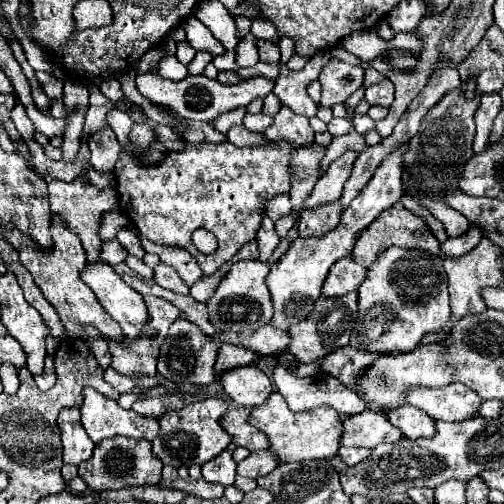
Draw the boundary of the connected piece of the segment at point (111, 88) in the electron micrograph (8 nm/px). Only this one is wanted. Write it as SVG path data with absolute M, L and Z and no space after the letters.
M108 78L108 80L102 80L100 82L100 92L112 100L112 102L118 102L118 100L124 100L124 92L122 92L122 86L118 82L118 78Z

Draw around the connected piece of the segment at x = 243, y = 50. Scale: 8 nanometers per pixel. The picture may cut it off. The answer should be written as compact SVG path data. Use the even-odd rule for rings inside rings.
M248 34L244 40L240 40L238 44L238 66L240 68L253 67L259 62L259 54L257 48L257 39Z

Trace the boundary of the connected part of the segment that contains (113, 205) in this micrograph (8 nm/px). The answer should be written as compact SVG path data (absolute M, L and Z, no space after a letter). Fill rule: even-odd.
M78 176L78 178L74 178L74 182L58 182L58 180L48 178L48 198L50 198L50 212L54 216L60 216L64 226L70 232L76 232L80 236L87 260L91 263L100 260L102 240L99 236L99 223L106 212L119 209L117 190L115 188L100 190L100 188L92 186L86 176Z

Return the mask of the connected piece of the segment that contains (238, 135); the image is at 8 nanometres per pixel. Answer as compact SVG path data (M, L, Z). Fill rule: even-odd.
M234 126L228 134L226 134L228 142L232 142L234 146L262 146L264 142L268 142L262 134L250 132L246 126Z

